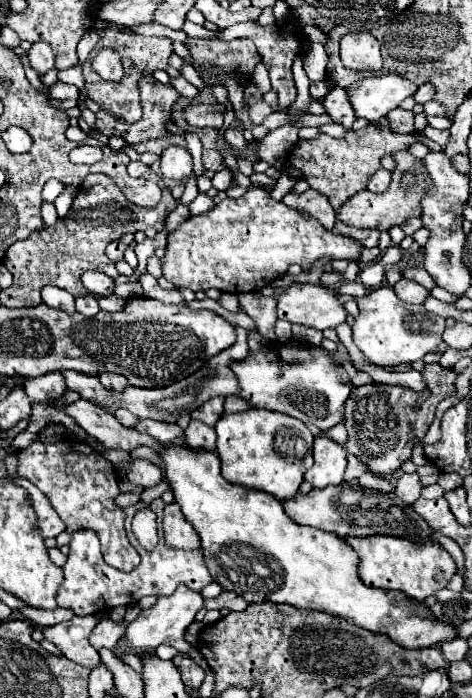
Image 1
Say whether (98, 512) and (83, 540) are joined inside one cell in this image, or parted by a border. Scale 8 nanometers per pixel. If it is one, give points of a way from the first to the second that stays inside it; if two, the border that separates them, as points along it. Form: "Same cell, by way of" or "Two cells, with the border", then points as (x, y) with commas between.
Two cells, with the border (72, 534), (82, 529), (94, 531), (99, 537), (101, 552), (106, 563), (120, 571), (128, 572)

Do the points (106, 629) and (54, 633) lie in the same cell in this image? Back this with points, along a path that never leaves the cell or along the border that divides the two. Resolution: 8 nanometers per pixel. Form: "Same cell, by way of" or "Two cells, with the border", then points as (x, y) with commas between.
Two cells, with the border (99, 621), (99, 623), (94, 627), (93, 633), (90, 633), (89, 638), (90, 643), (94, 646), (94, 649), (99, 652)

